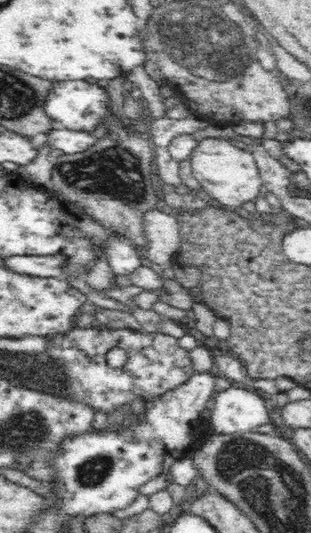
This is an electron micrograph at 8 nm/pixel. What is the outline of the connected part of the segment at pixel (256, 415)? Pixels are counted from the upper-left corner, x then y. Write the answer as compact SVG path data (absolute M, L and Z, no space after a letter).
M231 387L217 393L207 415L217 435L259 433L261 425L273 423L265 401L251 387Z

